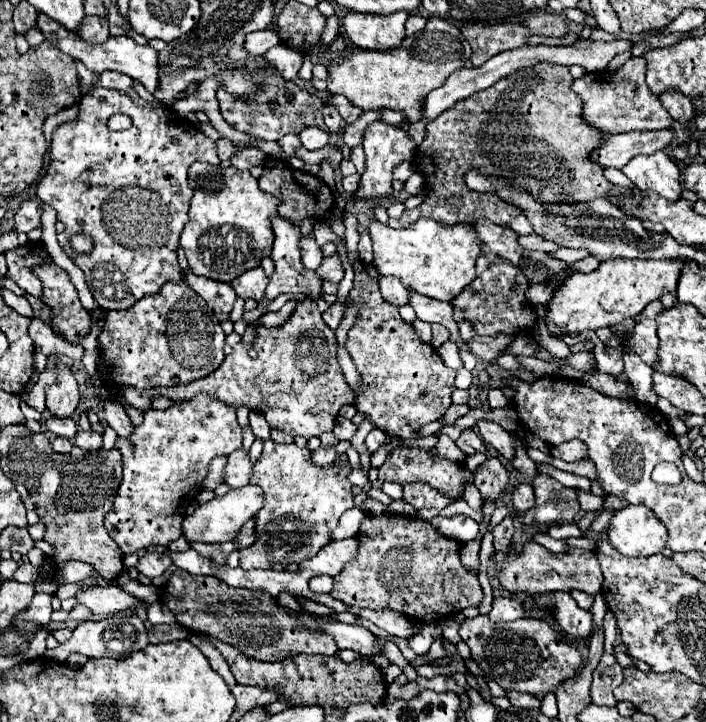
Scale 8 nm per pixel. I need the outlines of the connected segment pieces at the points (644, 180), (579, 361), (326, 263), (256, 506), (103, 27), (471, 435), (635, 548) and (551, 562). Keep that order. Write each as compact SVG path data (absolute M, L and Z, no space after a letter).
M656 151L652 155L636 155L626 163L622 173L640 191L652 191L668 201L680 199L680 169L664 151Z
M574 353L568 359L564 359L564 363L572 365L574 369L592 369L594 367L594 355L592 353Z
M332 255L332 257L324 257L320 269L316 271L324 281L332 281L332 283L340 283L342 277L344 277L344 267L342 267L342 261L338 255Z
M246 485L242 489L232 489L224 497L214 497L212 501L200 505L192 515L184 517L184 523L182 523L184 539L188 539L188 543L192 541L202 541L202 543L234 541L242 525L262 509L262 503L264 503L264 497L258 485Z
M84 17L84 27L80 27L80 37L90 43L90 45L98 45L98 43L104 43L110 33L108 33L108 19L106 17Z
M466 429L462 431L462 435L456 439L456 445L464 451L464 453L478 453L478 451L486 451L484 441L480 439L480 435L474 429Z
M644 505L618 509L610 519L606 533L612 547L628 557L650 557L662 553L668 539L664 525Z
M528 541L524 545L524 551L516 555L508 565L498 573L500 585L510 593L552 593L552 591L574 591L580 589L584 593L596 595L602 587L602 571L600 563L594 555L594 551L584 549L570 549L566 553L552 553L546 547Z

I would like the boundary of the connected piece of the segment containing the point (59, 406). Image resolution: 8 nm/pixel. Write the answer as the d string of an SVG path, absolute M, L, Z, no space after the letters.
M58 363L58 381L48 387L46 391L46 409L50 415L66 419L74 413L78 405L80 393L78 393L78 383L72 375L72 371L64 365Z

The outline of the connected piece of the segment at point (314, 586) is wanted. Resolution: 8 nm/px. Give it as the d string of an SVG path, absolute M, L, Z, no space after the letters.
M320 575L320 577L312 579L312 581L310 581L310 589L316 591L316 593L330 593L330 591L332 591L332 577Z

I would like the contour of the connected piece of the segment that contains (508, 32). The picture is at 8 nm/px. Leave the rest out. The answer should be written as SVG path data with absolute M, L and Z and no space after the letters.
M502 23L502 25L492 25L492 27L464 25L460 33L472 47L470 61L474 67L480 67L480 63L484 63L486 59L502 51L528 45L528 39L532 35L528 27L516 25L516 23Z

